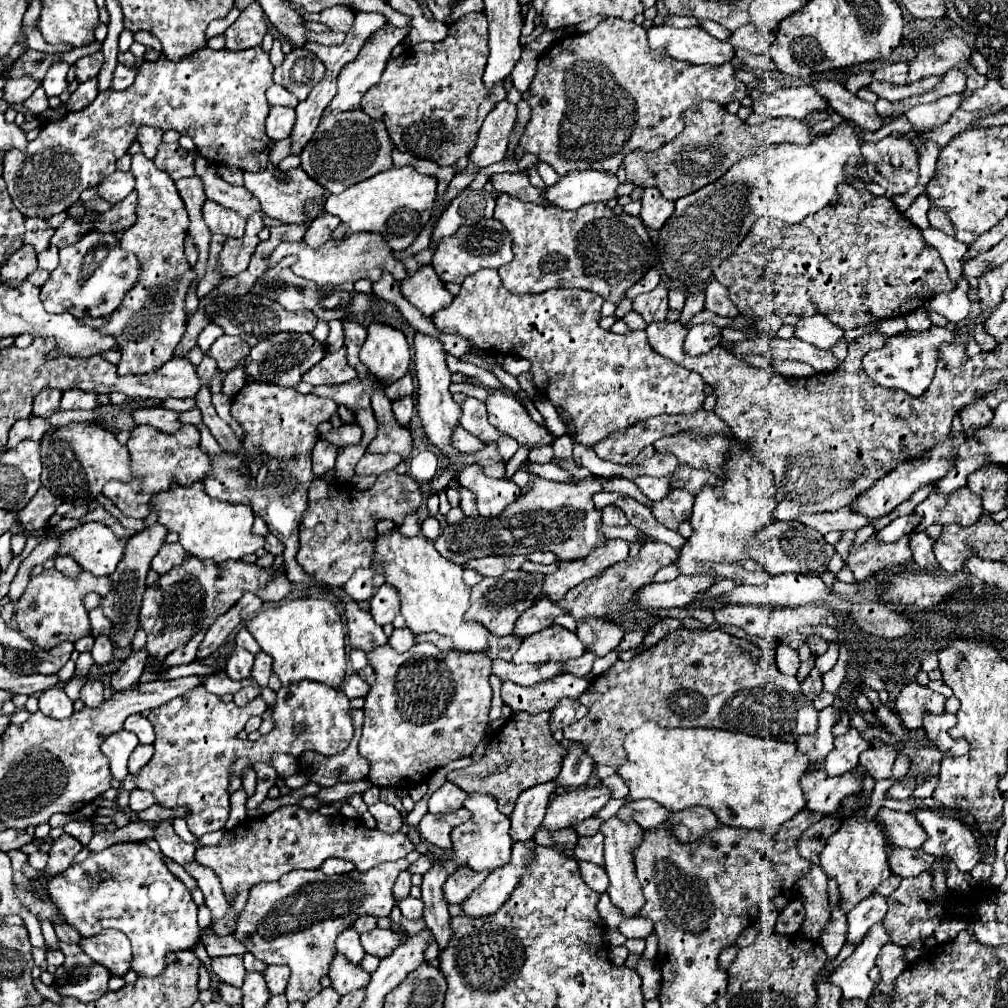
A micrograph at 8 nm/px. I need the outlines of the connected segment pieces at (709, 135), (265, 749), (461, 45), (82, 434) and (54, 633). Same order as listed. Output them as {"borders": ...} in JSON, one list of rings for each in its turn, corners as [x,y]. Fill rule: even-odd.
{"borders":[[[[704,102],[688,112],[686,128],[672,142],[664,144],[656,152],[630,152],[624,158],[626,178],[642,188],[656,186],[668,200],[678,200],[710,182],[716,182],[736,160],[750,154],[752,146],[762,142],[808,144],[812,142],[808,130],[810,128],[796,118],[776,118],[758,126],[748,126],[736,114],[730,114],[724,106]]],[[[302,680],[302,682],[298,682],[298,684],[290,684],[290,686],[282,686],[280,690],[278,690],[278,698],[276,698],[276,704],[274,704],[274,714],[272,714],[272,718],[274,718],[274,730],[267,735],[260,736],[260,740],[256,740],[256,742],[250,742],[250,740],[240,740],[240,738],[236,738],[236,734],[244,728],[244,724],[252,718],[252,716],[256,716],[256,714],[262,714],[266,710],[266,704],[262,702],[262,698],[256,698],[256,700],[252,700],[250,704],[246,704],[246,706],[238,706],[238,704],[234,704],[234,702],[230,702],[230,704],[224,704],[216,694],[208,694],[204,688],[200,688],[200,686],[196,686],[196,688],[192,688],[192,690],[188,690],[182,698],[176,698],[176,700],[170,700],[168,704],[162,704],[158,710],[152,710],[150,712],[150,716],[152,714],[168,714],[166,718],[162,718],[162,720],[152,720],[150,716],[148,716],[148,720],[150,720],[150,724],[154,726],[154,730],[156,730],[156,740],[154,740],[154,756],[150,758],[150,762],[146,764],[146,768],[142,768],[136,776],[128,776],[128,780],[124,780],[122,782],[122,786],[126,788],[126,790],[134,790],[134,788],[142,788],[142,790],[150,790],[150,792],[154,792],[154,796],[156,796],[156,800],[158,800],[158,804],[160,806],[164,806],[164,808],[178,808],[178,806],[186,806],[188,808],[188,814],[184,816],[184,820],[188,822],[188,828],[190,828],[190,832],[196,836],[196,838],[202,838],[204,834],[208,834],[208,832],[216,832],[216,830],[222,830],[224,828],[224,824],[226,824],[226,820],[228,820],[228,816],[230,816],[230,798],[228,798],[228,786],[230,786],[230,776],[240,776],[242,778],[242,774],[244,774],[244,770],[248,770],[248,768],[254,768],[254,764],[258,764],[258,762],[266,762],[266,764],[270,764],[272,766],[272,756],[274,754],[292,754],[292,756],[300,756],[300,752],[306,752],[306,750],[316,750],[316,752],[320,752],[320,754],[336,754],[336,752],[342,752],[348,744],[350,744],[350,738],[352,738],[352,716],[350,716],[350,700],[344,696],[344,692],[342,690],[338,690],[338,688],[332,688],[332,686],[328,686],[328,684],[320,684],[320,682],[310,682],[310,680]],[[296,726],[304,726],[302,728],[302,732],[296,732]]],[[[484,12],[462,16],[456,24],[450,26],[450,36],[442,42],[420,42],[416,46],[406,46],[398,58],[390,58],[382,80],[372,86],[362,98],[362,110],[386,124],[386,130],[400,152],[410,152],[416,158],[434,160],[440,166],[452,166],[458,158],[468,156],[476,144],[478,130],[484,122],[484,116],[504,98],[504,88],[496,88],[492,104],[484,100],[482,74],[488,60],[488,22]]],[[[70,422],[68,426],[58,428],[50,438],[44,438],[40,448],[42,454],[42,484],[50,488],[54,496],[60,496],[62,502],[72,506],[86,506],[102,494],[102,488],[110,480],[130,484],[134,480],[130,470],[128,448],[122,446],[116,436],[104,432],[94,422]]],[[[42,570],[38,576],[30,576],[28,586],[20,600],[16,602],[16,622],[18,630],[32,642],[36,642],[42,648],[54,648],[60,642],[76,642],[88,634],[92,634],[92,624],[88,618],[88,612],[82,606],[82,598],[88,592],[98,592],[100,596],[106,596],[112,590],[110,576],[92,576],[86,570],[80,570],[76,578],[66,576],[58,570]],[[36,602],[36,608],[32,610],[30,604]]]]}

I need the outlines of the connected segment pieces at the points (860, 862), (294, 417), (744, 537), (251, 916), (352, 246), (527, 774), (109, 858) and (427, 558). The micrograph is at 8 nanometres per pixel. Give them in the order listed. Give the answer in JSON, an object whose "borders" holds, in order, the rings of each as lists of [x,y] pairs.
{"borders":[[[[852,814],[850,820],[842,820],[842,828],[834,836],[830,836],[826,848],[820,854],[820,868],[830,880],[836,880],[838,892],[840,892],[838,908],[844,914],[848,914],[864,898],[872,896],[876,888],[880,886],[880,882],[892,876],[888,858],[884,852],[886,844],[888,840],[880,832],[880,826],[876,824],[876,820],[866,820],[864,816],[858,818],[856,814]]],[[[248,382],[232,402],[232,416],[244,428],[240,454],[212,456],[212,472],[204,478],[204,490],[230,504],[246,504],[260,514],[268,530],[284,542],[286,578],[314,586],[294,560],[298,552],[298,524],[308,506],[312,474],[312,448],[318,442],[318,426],[338,414],[338,404],[328,398],[300,394],[294,388]]],[[[752,450],[740,452],[732,464],[728,464],[728,470],[732,470],[732,478],[726,476],[722,488],[704,488],[694,502],[694,512],[690,518],[690,524],[694,528],[694,534],[686,540],[676,566],[680,574],[696,576],[706,574],[714,580],[722,580],[712,568],[702,568],[700,562],[714,562],[714,564],[736,564],[742,566],[742,562],[750,560],[750,554],[746,546],[756,542],[756,534],[774,522],[776,512],[776,486],[772,472],[760,464],[760,460],[752,454]]],[[[406,860],[398,862],[384,862],[368,872],[348,872],[348,874],[334,874],[326,876],[322,870],[296,870],[284,874],[276,882],[260,882],[250,888],[250,898],[244,906],[244,910],[238,916],[238,926],[234,930],[234,938],[240,940],[248,952],[252,952],[256,958],[260,958],[266,964],[286,964],[292,970],[290,984],[286,988],[286,998],[308,1002],[316,992],[320,992],[320,978],[328,974],[328,964],[332,960],[332,952],[336,938],[364,914],[374,916],[388,916],[394,908],[392,898],[392,884],[400,870],[408,866]]],[[[356,232],[356,234],[350,234],[348,238],[342,238],[342,240],[338,240],[334,236],[326,244],[322,244],[320,248],[310,248],[304,240],[282,242],[270,256],[266,256],[268,268],[274,268],[284,256],[296,256],[298,260],[290,266],[290,270],[296,276],[314,282],[318,288],[340,286],[344,282],[356,282],[360,278],[368,278],[370,282],[376,282],[380,278],[382,270],[388,270],[398,282],[404,280],[404,276],[406,276],[404,264],[394,260],[392,250],[388,248],[388,244],[384,244],[384,238],[374,232]]],[[[514,712],[506,720],[506,724],[490,736],[492,740],[488,742],[484,756],[468,768],[448,772],[446,780],[462,788],[464,792],[484,792],[494,796],[498,800],[498,810],[504,816],[510,816],[522,790],[550,782],[560,774],[566,748],[552,738],[548,718],[550,712],[542,712],[538,716],[532,716],[528,712]]],[[[120,842],[102,852],[90,852],[80,864],[72,864],[68,872],[48,882],[52,900],[58,904],[66,922],[74,926],[80,936],[98,936],[104,928],[116,928],[124,932],[132,942],[132,970],[138,976],[160,976],[166,968],[166,958],[178,950],[190,950],[198,942],[198,908],[186,890],[186,886],[168,870],[162,852],[152,852],[144,842]]],[[[398,530],[378,536],[374,554],[384,564],[386,582],[398,588],[402,604],[400,614],[406,618],[406,624],[414,634],[438,632],[452,638],[454,648],[462,652],[488,650],[488,628],[484,628],[480,622],[464,620],[464,614],[470,608],[472,586],[462,580],[462,566],[442,558],[428,538],[406,538]]]]}

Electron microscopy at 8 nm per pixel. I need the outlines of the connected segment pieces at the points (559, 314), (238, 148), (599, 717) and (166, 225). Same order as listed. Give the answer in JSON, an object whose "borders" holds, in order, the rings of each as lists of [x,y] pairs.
{"borders":[[[[480,270],[462,282],[458,296],[450,308],[436,312],[434,326],[446,334],[460,334],[480,350],[496,350],[502,354],[516,354],[530,360],[532,384],[544,392],[544,398],[558,410],[568,414],[566,426],[574,426],[574,434],[568,432],[578,444],[592,448],[600,440],[614,432],[624,432],[642,420],[660,414],[694,414],[702,410],[706,400],[706,384],[700,374],[672,364],[668,358],[656,354],[644,330],[628,334],[606,332],[598,326],[604,298],[588,290],[548,290],[542,294],[512,294],[500,284],[496,270]]],[[[254,46],[250,50],[242,52],[230,52],[230,50],[218,50],[202,48],[186,60],[172,62],[164,56],[160,56],[156,62],[144,62],[138,70],[138,76],[134,84],[124,92],[104,90],[96,96],[92,104],[88,104],[80,112],[68,112],[66,118],[58,122],[48,122],[42,126],[42,132],[36,140],[28,144],[28,152],[6,152],[4,156],[4,180],[8,186],[8,192],[12,196],[14,206],[24,216],[38,216],[38,218],[50,218],[58,212],[64,212],[68,204],[74,204],[80,194],[100,184],[106,176],[110,176],[116,170],[116,160],[122,158],[128,148],[132,146],[136,138],[138,126],[158,126],[162,130],[178,130],[180,134],[188,134],[194,144],[198,146],[200,156],[236,166],[240,170],[260,170],[268,164],[266,154],[266,116],[268,116],[268,102],[266,102],[266,88],[272,86],[272,72],[274,66],[268,60],[268,54]]],[[[678,628],[666,634],[656,646],[648,648],[640,656],[622,662],[618,660],[610,670],[596,676],[592,682],[592,692],[580,698],[582,704],[590,708],[588,716],[576,720],[568,728],[564,728],[566,740],[580,740],[588,744],[588,752],[592,752],[596,764],[620,766],[626,760],[626,752],[622,742],[626,734],[638,728],[644,720],[658,720],[664,728],[722,728],[730,732],[744,732],[750,736],[774,738],[782,742],[796,742],[804,734],[814,734],[818,728],[818,712],[814,704],[802,694],[800,682],[796,676],[786,676],[776,668],[774,652],[764,652],[758,646],[734,638],[724,630],[686,630]]],[[[132,154],[132,174],[136,178],[134,190],[138,192],[138,220],[132,228],[122,232],[120,246],[140,256],[142,278],[140,284],[124,296],[124,304],[112,312],[106,326],[102,326],[124,344],[124,352],[120,352],[122,360],[118,364],[120,376],[152,374],[174,356],[174,350],[186,332],[184,296],[192,282],[192,268],[186,266],[182,244],[188,230],[188,214],[174,180],[164,170],[158,170],[154,160],[144,154]]]]}

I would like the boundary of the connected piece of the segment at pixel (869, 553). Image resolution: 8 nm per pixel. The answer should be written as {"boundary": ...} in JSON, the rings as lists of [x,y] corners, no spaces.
{"boundary":[[[872,536],[858,550],[850,548],[850,556],[846,560],[858,582],[864,582],[866,578],[874,576],[880,570],[894,566],[908,566],[910,562],[912,562],[912,550],[908,536],[892,544],[876,544],[876,538]]]}

